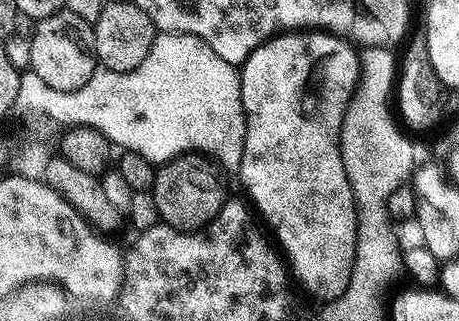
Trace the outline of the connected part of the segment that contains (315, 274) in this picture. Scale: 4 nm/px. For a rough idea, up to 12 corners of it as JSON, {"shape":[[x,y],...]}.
{"shape":[[336,34],[240,67],[236,176],[293,281],[346,290],[357,215],[318,106],[353,91]]}

